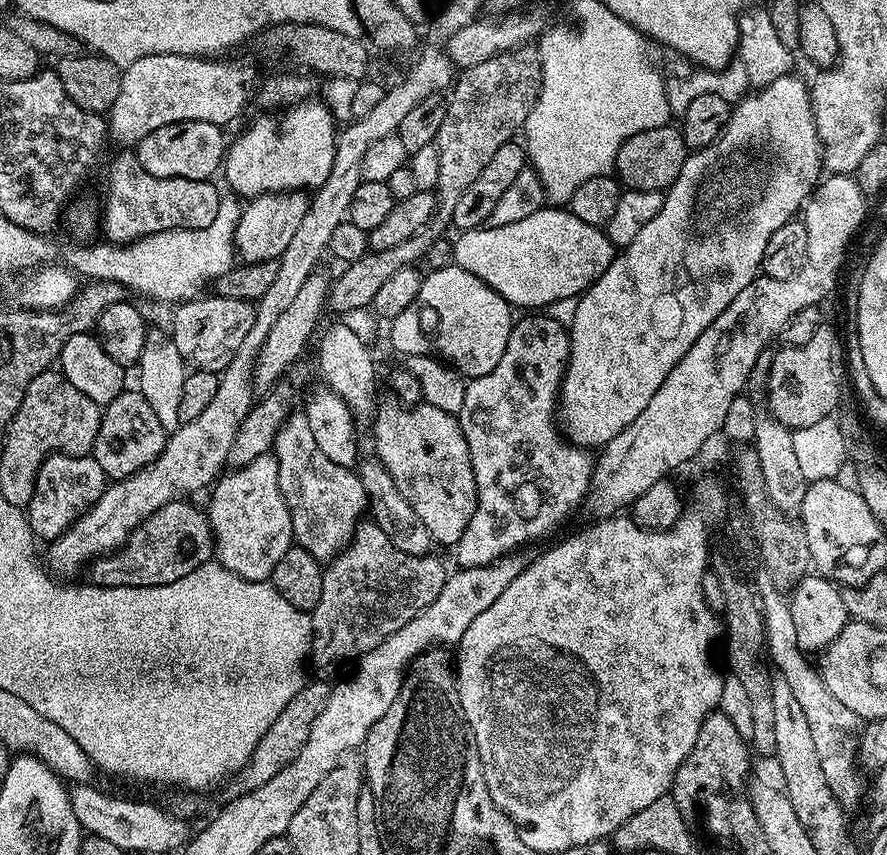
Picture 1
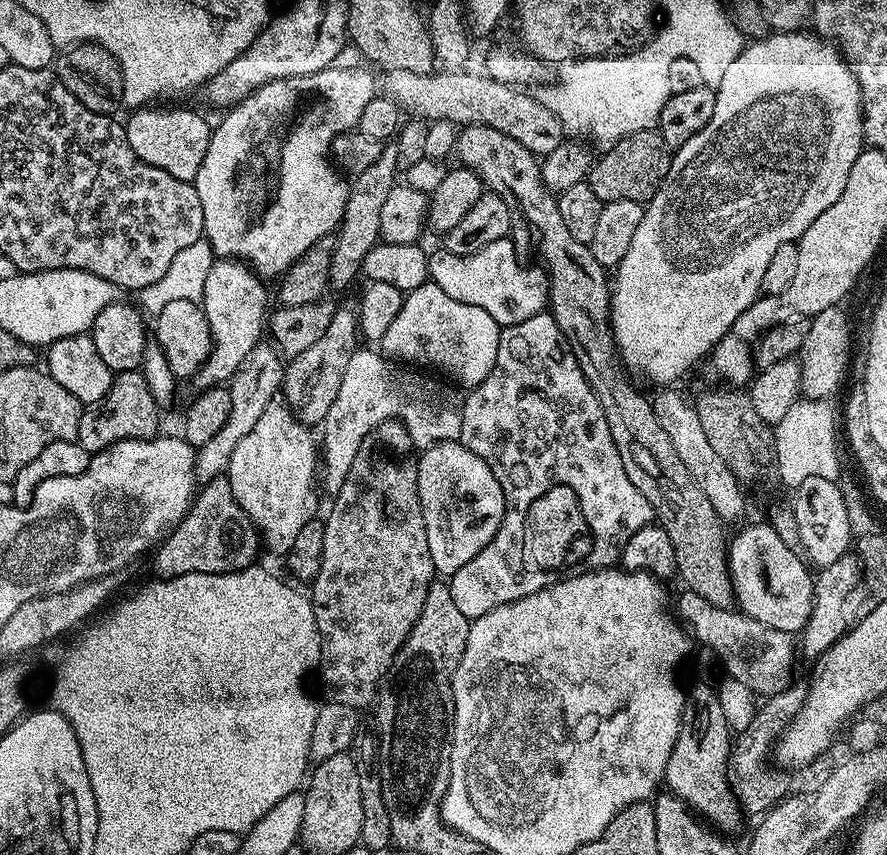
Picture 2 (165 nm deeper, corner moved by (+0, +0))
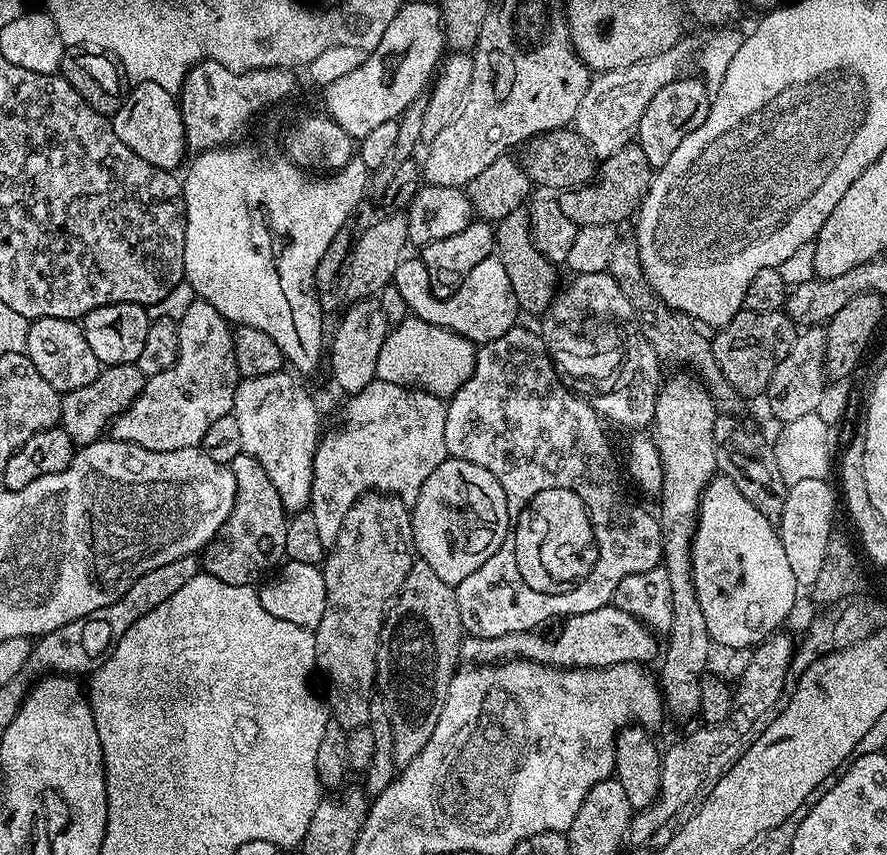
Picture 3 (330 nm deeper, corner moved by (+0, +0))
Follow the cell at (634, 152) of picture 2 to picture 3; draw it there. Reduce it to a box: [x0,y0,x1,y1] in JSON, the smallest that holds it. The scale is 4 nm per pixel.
[559,143,654,226]

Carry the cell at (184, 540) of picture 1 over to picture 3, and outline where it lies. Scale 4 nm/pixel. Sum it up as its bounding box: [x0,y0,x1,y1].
[200,416,289,585]

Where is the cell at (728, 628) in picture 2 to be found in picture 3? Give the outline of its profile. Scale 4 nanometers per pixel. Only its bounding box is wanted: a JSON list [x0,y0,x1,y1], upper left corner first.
[460,602,662,668]

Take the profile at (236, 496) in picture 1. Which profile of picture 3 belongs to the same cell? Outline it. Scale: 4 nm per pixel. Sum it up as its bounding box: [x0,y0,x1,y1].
[231,370,322,514]

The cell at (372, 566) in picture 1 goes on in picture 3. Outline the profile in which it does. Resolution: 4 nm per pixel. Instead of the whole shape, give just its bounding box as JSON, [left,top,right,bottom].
[316,493,414,733]

